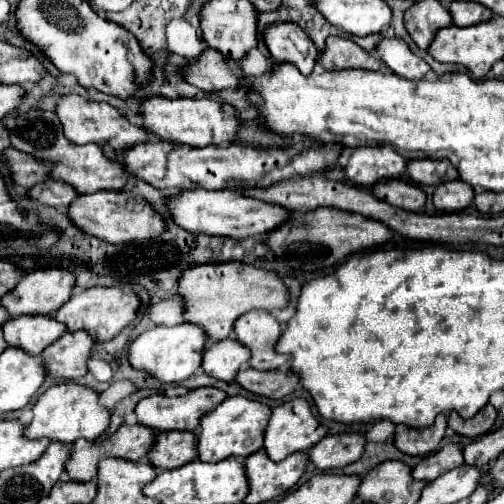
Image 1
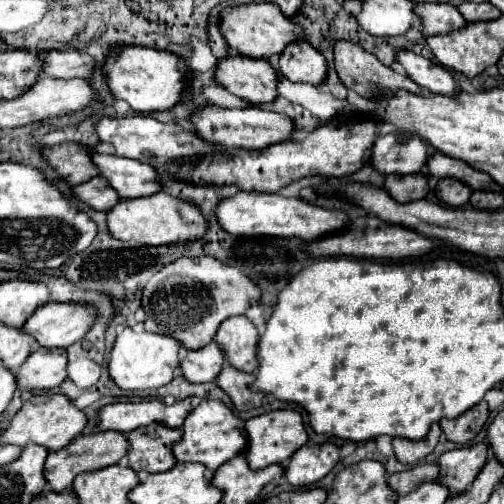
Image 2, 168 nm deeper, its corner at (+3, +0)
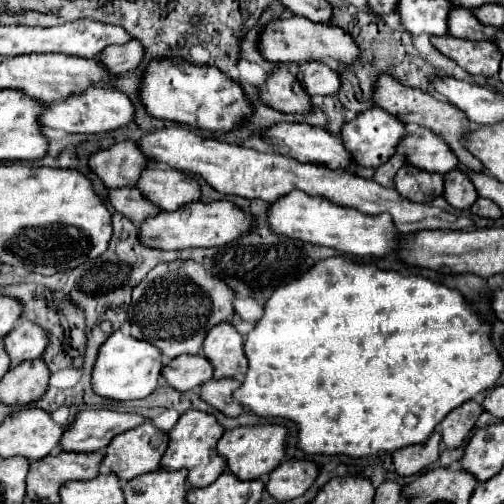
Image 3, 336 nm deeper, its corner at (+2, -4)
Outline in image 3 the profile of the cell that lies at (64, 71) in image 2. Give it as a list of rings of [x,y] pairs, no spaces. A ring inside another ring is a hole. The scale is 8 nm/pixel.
[[[129,41],[125,45],[111,45],[105,49],[105,53],[99,57],[99,61],[105,65],[105,69],[111,75],[127,73],[141,65],[145,57],[145,47],[139,41]]]

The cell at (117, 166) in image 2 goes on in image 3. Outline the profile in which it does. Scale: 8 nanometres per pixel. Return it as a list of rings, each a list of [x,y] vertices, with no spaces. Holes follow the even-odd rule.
[[[149,162],[137,187],[163,211],[175,211],[201,199],[201,185],[193,175],[175,171],[162,163]]]

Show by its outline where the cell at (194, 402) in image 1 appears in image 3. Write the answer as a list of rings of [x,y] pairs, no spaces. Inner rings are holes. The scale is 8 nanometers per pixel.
[[[109,409],[79,411],[75,415],[73,425],[69,425],[63,431],[59,449],[75,451],[75,453],[103,451],[115,435],[137,427],[141,421],[143,421],[141,415],[119,413],[119,411],[109,411]]]

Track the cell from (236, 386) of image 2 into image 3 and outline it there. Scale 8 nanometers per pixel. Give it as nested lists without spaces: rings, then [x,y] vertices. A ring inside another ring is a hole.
[[[211,379],[201,385],[201,397],[227,417],[237,417],[243,413],[243,407],[233,399],[233,391],[237,387],[239,381],[235,379]]]

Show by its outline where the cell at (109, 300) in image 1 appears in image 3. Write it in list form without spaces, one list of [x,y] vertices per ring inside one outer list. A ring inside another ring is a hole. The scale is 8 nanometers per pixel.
[[[21,319],[11,329],[11,333],[7,333],[7,337],[3,339],[3,345],[13,363],[21,363],[25,359],[31,361],[41,357],[41,353],[45,351],[47,333],[39,325]]]

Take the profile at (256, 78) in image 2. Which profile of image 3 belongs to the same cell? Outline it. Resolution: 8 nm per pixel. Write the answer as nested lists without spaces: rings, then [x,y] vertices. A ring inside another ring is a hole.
[[[279,65],[261,87],[261,99],[265,105],[283,113],[309,113],[311,97],[299,85],[297,77],[289,73],[285,65]]]

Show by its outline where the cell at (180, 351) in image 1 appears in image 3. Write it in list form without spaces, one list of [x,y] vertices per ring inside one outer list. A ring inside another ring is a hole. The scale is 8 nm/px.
[[[121,331],[111,333],[111,337],[99,347],[97,361],[91,375],[91,387],[97,395],[115,399],[115,401],[129,401],[129,399],[143,399],[155,391],[159,373],[161,373],[161,351],[147,343],[133,339],[131,335],[123,335]]]

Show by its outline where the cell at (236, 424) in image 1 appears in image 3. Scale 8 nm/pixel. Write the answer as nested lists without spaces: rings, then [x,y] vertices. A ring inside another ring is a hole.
[[[187,411],[179,417],[179,421],[175,423],[175,427],[167,433],[169,435],[169,445],[167,451],[161,457],[161,469],[165,471],[177,471],[177,469],[187,469],[187,487],[207,487],[211,485],[223,471],[225,471],[225,463],[223,457],[219,457],[215,453],[215,441],[219,441],[219,437],[223,435],[223,427],[215,421],[215,417],[201,413],[201,411]]]

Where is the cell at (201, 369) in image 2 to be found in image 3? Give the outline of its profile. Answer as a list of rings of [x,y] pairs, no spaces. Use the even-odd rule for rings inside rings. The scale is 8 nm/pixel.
[[[179,355],[171,359],[165,367],[161,377],[179,391],[191,391],[213,377],[213,367],[207,363],[203,355]]]

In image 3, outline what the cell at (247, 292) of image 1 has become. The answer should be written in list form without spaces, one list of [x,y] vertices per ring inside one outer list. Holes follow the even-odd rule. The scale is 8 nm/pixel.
[[[193,261],[159,265],[133,287],[129,305],[131,335],[141,341],[151,341],[151,345],[159,347],[167,359],[181,353],[195,355],[209,329],[233,317],[233,299],[233,289]]]

